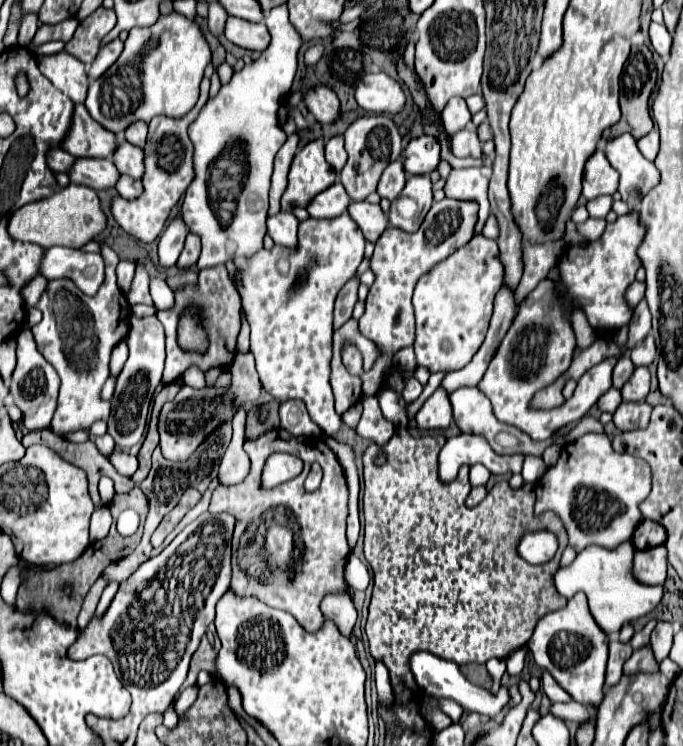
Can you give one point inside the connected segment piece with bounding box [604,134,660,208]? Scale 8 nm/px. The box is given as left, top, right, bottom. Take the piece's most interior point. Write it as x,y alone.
637,174

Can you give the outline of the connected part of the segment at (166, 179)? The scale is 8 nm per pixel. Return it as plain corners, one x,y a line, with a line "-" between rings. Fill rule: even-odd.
202,80
200,98
198,98
196,106
182,118
156,116
156,118
152,118
148,128
146,128
146,122
134,122
132,126
128,126
128,130
124,130
124,138
128,142
144,148
144,176
142,176
144,190
134,200
114,196
110,200
110,212
112,212
114,220
140,242
148,244
160,236
172,208
178,204
178,200
184,196
186,188
192,182
192,142
188,138
187,130
188,126
194,122
194,118
198,116
204,102
208,100
208,90
210,90
210,80
-
146,130
148,130
148,138
146,138

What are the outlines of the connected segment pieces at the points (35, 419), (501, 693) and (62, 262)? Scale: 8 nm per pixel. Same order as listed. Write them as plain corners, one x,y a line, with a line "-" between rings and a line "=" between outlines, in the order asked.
30,328
22,330
18,336
18,348
16,348
16,368
12,374
12,384
10,384
10,394
14,398
14,404
22,410
22,424
26,430
42,430
48,428
52,422
52,414
56,410
56,400
58,400
58,388
60,388
60,378
52,364
46,362
46,358
36,350
36,342
32,338
=
418,650
418,652
414,652
414,654
410,656
410,672
412,672
416,684
418,684
426,694
430,694
430,696
434,696
434,698
452,698
452,700
456,700
464,710
474,710
474,712
482,712
482,714
486,714
486,716
494,716
494,714
500,712
500,708
506,706
506,702
508,702
506,686
502,686
496,694
490,694
488,690
484,690
484,688
480,688
480,686
468,682
468,680
462,676
462,672
460,672
460,668
458,668
456,662
438,658
438,656
434,656
434,654
430,654
430,652
424,652
424,650
=
56,246
52,250
44,250
38,274
46,280
70,278
84,294
92,296
100,288
100,282
104,282
104,260
100,254

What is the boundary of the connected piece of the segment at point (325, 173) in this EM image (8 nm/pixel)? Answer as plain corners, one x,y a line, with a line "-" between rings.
312,140
308,142
296,156
294,156
294,162
292,162
292,168
290,168
290,174
288,174
288,188
282,196
282,210
292,210
294,206
302,206
306,208
308,202
320,194
322,190
326,190
328,186
332,186
336,182
336,172
334,168
326,162
324,158
324,140

